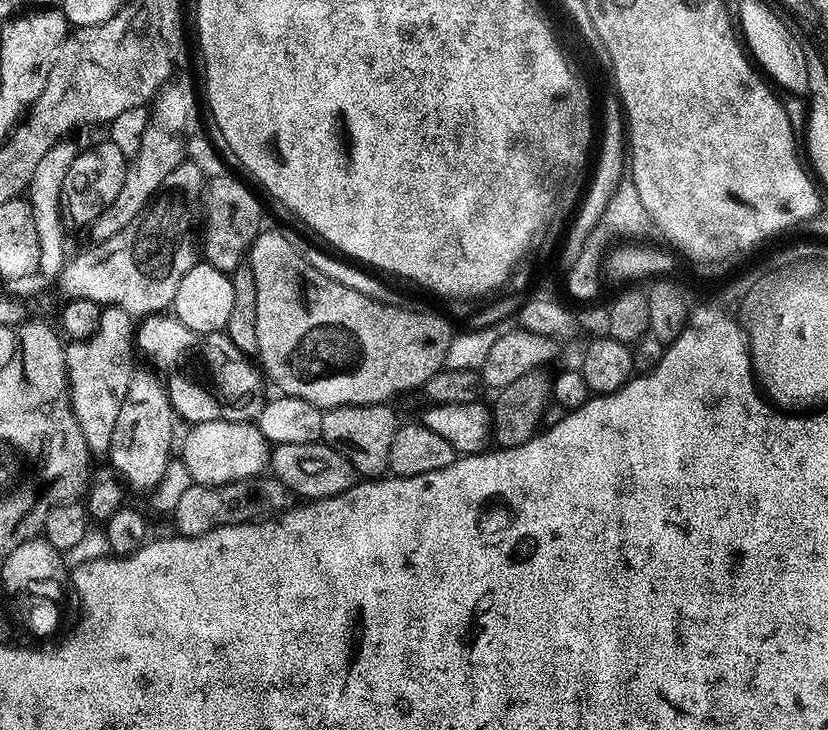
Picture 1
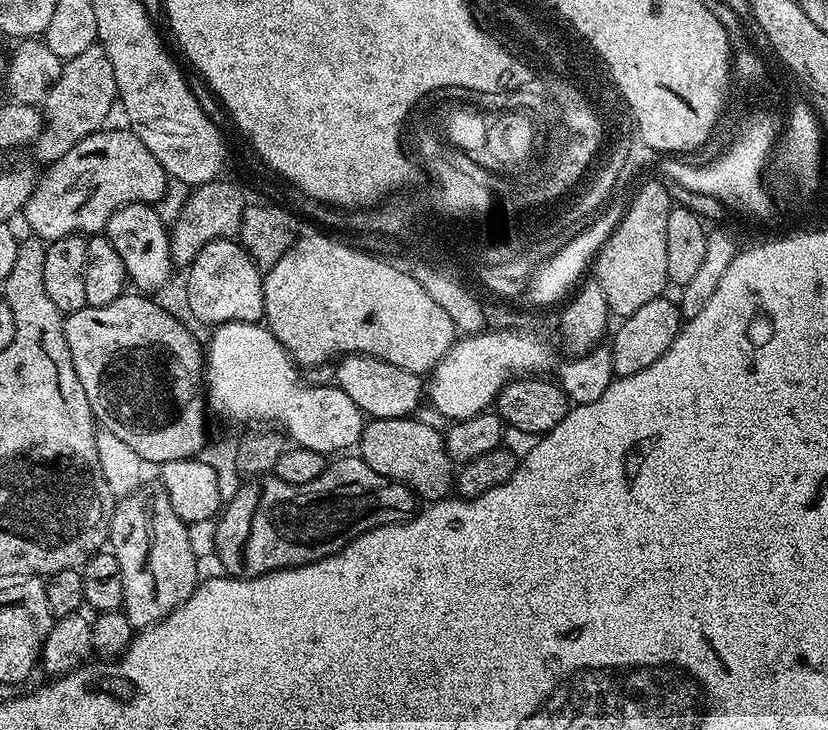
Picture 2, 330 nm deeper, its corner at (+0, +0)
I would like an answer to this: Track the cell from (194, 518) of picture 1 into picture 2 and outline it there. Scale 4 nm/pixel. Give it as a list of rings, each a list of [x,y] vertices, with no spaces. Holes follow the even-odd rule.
[[[344,454],[333,460],[336,461],[333,464],[331,461],[324,472],[314,478],[314,482],[291,484],[282,482],[279,474],[269,474],[241,483],[233,500],[223,505],[215,521],[216,536],[221,540],[218,552],[223,557],[223,567],[229,573],[240,573],[249,577],[277,572],[283,568],[297,568],[312,560],[333,556],[354,538],[378,526],[398,524],[405,519],[406,514],[417,511],[418,497],[412,489],[397,480],[378,474],[378,470],[370,470],[370,466],[366,466],[366,462],[361,460],[359,455]]]

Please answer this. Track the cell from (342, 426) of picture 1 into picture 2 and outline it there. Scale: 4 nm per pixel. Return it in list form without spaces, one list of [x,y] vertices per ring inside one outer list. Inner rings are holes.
[[[403,416],[369,419],[360,429],[358,455],[370,470],[378,470],[378,474],[406,485],[421,501],[435,502],[453,491],[454,461],[446,450],[441,429],[416,419]]]

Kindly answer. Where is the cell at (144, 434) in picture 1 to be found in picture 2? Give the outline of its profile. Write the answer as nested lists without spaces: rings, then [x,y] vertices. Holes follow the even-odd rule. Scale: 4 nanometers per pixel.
[[[156,490],[149,502],[141,494],[125,496],[115,505],[108,521],[108,544],[112,548],[111,555],[118,562],[122,570],[122,590],[124,603],[122,611],[134,630],[143,630],[164,620],[190,594],[194,594],[198,583],[195,570],[197,549],[192,549],[192,540],[188,537],[189,525],[183,524],[170,506],[167,494],[163,490]]]

